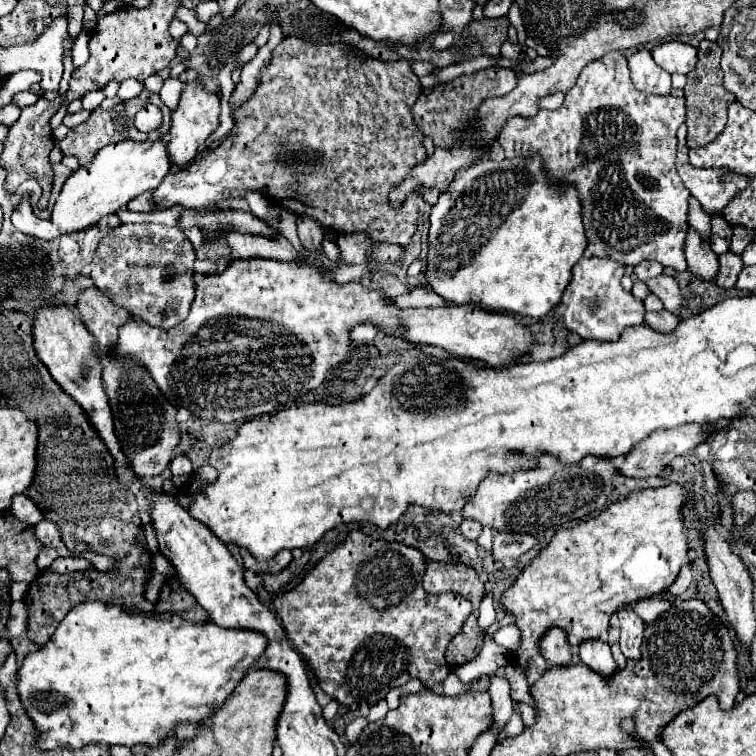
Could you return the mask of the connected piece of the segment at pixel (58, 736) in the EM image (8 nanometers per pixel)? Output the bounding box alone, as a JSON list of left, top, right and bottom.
[17,600,267,750]

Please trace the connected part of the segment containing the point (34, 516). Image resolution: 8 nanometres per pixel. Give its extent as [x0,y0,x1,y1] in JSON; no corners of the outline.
[11,494,43,526]

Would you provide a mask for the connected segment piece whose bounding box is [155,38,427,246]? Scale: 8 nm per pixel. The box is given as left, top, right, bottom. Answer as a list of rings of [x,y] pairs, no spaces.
[[[283,38],[283,42],[273,50],[273,56],[271,56],[269,64],[263,66],[261,78],[259,78],[259,84],[257,84],[255,92],[245,102],[241,102],[241,106],[233,112],[235,128],[205,158],[193,160],[189,164],[189,168],[181,170],[181,172],[167,174],[167,178],[163,178],[159,188],[155,188],[155,200],[163,208],[169,208],[169,206],[175,206],[175,204],[181,204],[185,208],[199,208],[199,206],[221,202],[225,198],[237,198],[237,196],[243,198],[249,190],[255,190],[255,192],[267,194],[267,198],[271,202],[275,202],[277,206],[281,206],[281,208],[285,208],[289,212],[293,212],[295,216],[313,218],[323,228],[331,228],[335,232],[367,232],[369,238],[379,238],[379,242],[395,242],[399,246],[407,246],[411,242],[415,230],[417,230],[419,208],[425,206],[423,194],[421,194],[419,188],[415,188],[399,208],[389,204],[389,194],[399,184],[403,184],[407,174],[415,166],[419,166],[421,162],[427,160],[427,154],[425,154],[425,148],[423,148],[425,134],[419,130],[419,126],[415,126],[415,120],[413,120],[413,114],[411,114],[411,106],[415,104],[415,100],[419,98],[423,88],[421,88],[419,76],[411,70],[411,62],[409,60],[399,58],[399,60],[387,60],[385,62],[385,60],[375,60],[375,58],[361,58],[355,52],[353,54],[351,52],[353,52],[353,48],[349,44],[345,44],[345,42],[337,42],[337,44],[311,44],[311,42],[305,42],[301,38]]]

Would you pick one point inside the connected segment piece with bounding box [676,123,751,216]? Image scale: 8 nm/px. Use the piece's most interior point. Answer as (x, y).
(714, 187)

